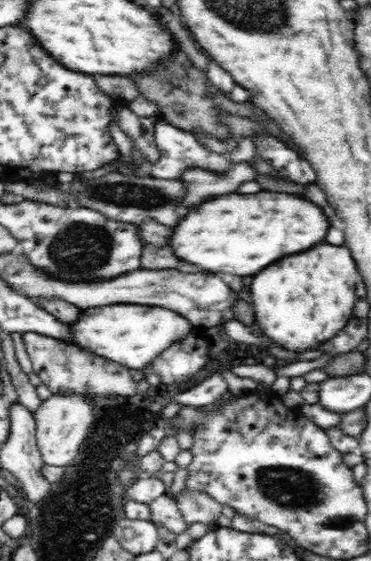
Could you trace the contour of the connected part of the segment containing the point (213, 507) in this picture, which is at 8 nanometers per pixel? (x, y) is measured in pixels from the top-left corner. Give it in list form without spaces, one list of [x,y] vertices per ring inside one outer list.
[[[185,489],[177,495],[175,501],[187,524],[201,522],[201,524],[207,524],[209,528],[220,526],[218,520],[222,515],[223,506],[207,493]]]

